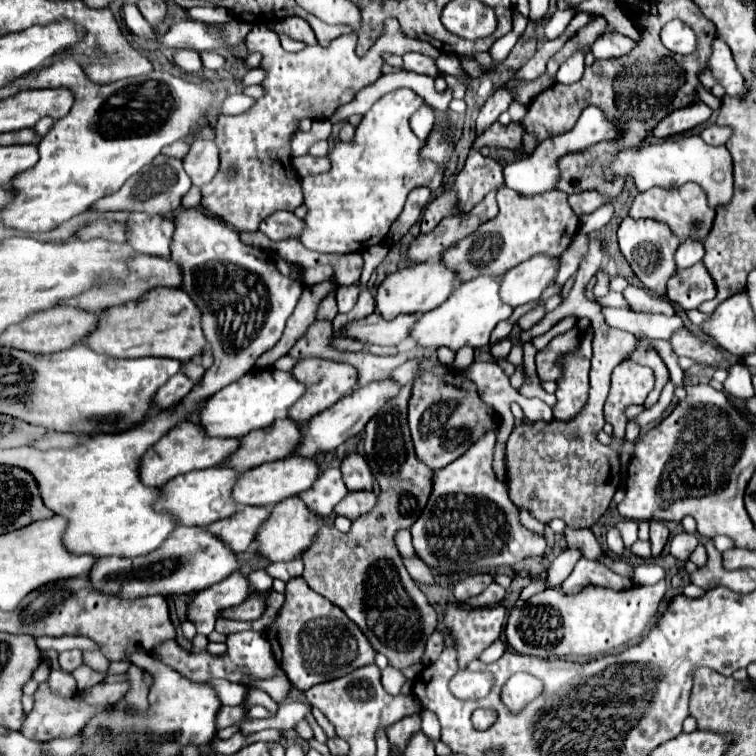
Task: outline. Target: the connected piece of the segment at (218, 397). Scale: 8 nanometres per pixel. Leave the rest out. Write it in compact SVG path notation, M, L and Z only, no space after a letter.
M273 366L253 368L243 378L225 386L213 394L201 408L201 426L209 436L233 436L241 438L253 430L267 428L275 418L281 418L289 408L305 394L305 384L299 382L291 372L277 370Z

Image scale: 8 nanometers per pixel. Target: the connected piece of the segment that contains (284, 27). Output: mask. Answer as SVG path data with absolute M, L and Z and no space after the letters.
M291 16L291 18L285 18L285 20L279 20L273 30L277 34L287 34L295 40L301 40L305 44L317 44L317 38L315 38L315 32L313 28L307 24L307 20L299 18L299 16Z

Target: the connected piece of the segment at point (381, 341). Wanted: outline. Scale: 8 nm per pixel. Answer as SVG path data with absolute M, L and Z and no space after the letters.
M373 312L371 316L351 322L345 328L345 336L357 338L363 344L379 344L379 346L397 346L401 340L405 340L415 322L421 314L399 314L393 320L385 320L379 312Z

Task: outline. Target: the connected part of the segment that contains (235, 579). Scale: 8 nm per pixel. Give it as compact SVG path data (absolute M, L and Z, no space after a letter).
M235 572L233 576L221 580L221 584L215 584L213 588L199 592L189 604L187 618L197 626L197 632L209 636L215 630L213 626L215 612L227 606L241 604L249 596L249 586L251 582L247 574Z

